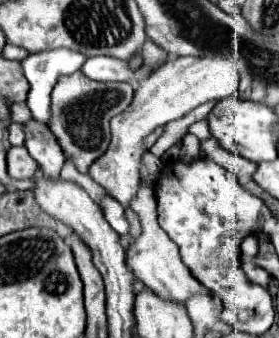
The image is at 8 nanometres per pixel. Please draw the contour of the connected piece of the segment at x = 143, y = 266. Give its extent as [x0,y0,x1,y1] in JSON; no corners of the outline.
[126,192,206,304]

